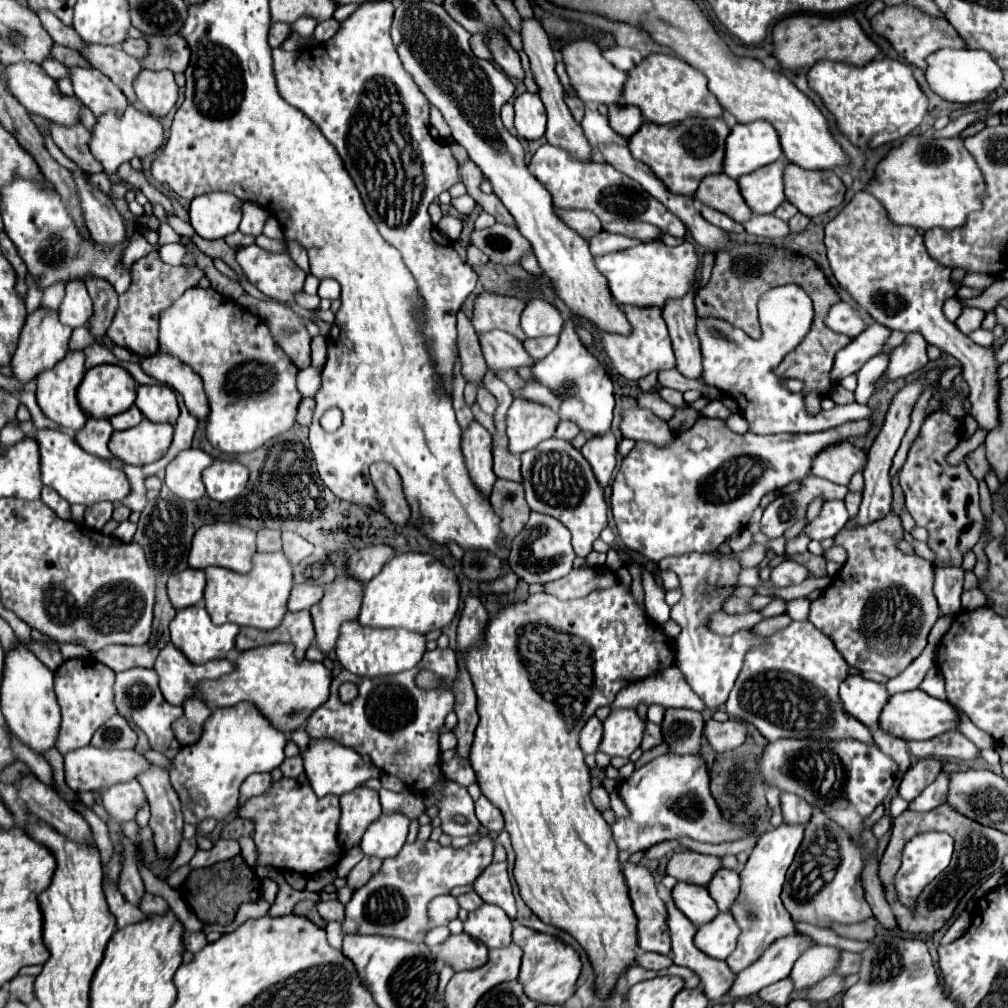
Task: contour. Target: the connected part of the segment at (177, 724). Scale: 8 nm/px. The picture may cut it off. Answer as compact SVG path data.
M198 697L186 699L182 707L184 707L184 715L172 723L172 729L180 745L192 745L200 739L204 723L212 715L212 711Z

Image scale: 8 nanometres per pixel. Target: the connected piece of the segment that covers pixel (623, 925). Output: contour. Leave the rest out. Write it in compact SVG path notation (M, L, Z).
M616 583L608 589L596 589L580 599L562 601L550 593L534 593L524 603L506 605L506 607L498 609L498 613L494 617L488 619L480 645L472 645L472 649L468 649L468 653L464 657L466 669L472 677L472 683L474 683L476 695L478 695L478 715L480 715L480 723L476 727L476 737L474 737L474 751L470 751L468 759L476 773L476 783L480 785L482 795L488 797L504 815L506 831L510 833L510 841L512 841L512 847L516 853L516 863L514 863L512 873L520 887L520 895L522 895L524 903L544 923L564 929L582 945L582 949L588 953L588 957L594 965L596 987L598 987L598 995L602 995L602 997L606 997L614 989L616 981L634 963L634 957L636 957L634 949L638 947L636 945L636 917L632 913L632 903L628 901L628 887L624 885L624 875L622 875L622 869L618 863L618 849L616 849L616 845L612 845L612 833L608 833L608 823L604 821L600 811L590 801L590 771L584 763L584 753L578 745L578 733L584 727L584 721L588 721L588 717L592 717L598 707L610 705L614 701L618 691L622 691L630 683L638 683L638 681L644 681L658 673L664 673L670 665L674 665L676 651L674 651L672 643L674 643L674 639L670 639L662 631L660 625L656 625L654 621L648 619L648 615L644 613L640 603L634 599L630 589L624 583Z

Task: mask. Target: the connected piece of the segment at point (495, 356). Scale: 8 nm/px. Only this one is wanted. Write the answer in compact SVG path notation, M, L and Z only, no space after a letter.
M496 329L480 333L478 337L490 369L518 369L522 365L534 365L532 357L524 351L518 337Z

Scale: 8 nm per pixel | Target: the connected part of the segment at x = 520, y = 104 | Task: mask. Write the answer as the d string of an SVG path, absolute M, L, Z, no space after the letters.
M522 93L514 99L514 127L520 137L534 141L540 139L546 131L546 109L540 99L540 95L534 93Z

